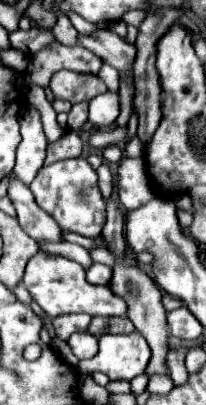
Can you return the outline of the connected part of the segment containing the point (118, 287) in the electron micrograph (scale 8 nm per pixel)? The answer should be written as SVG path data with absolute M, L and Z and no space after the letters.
M114 266L110 288L112 288L112 292L116 292L116 296L120 296L120 298L126 300L126 304L128 304L126 316L134 322L136 330L146 338L146 342L152 348L152 358L150 358L150 364L148 364L146 372L148 374L166 372L166 368L164 368L164 356L168 352L168 342L166 342L166 338L168 338L168 326L166 326L166 310L162 306L162 294L160 294L158 286L138 266Z

